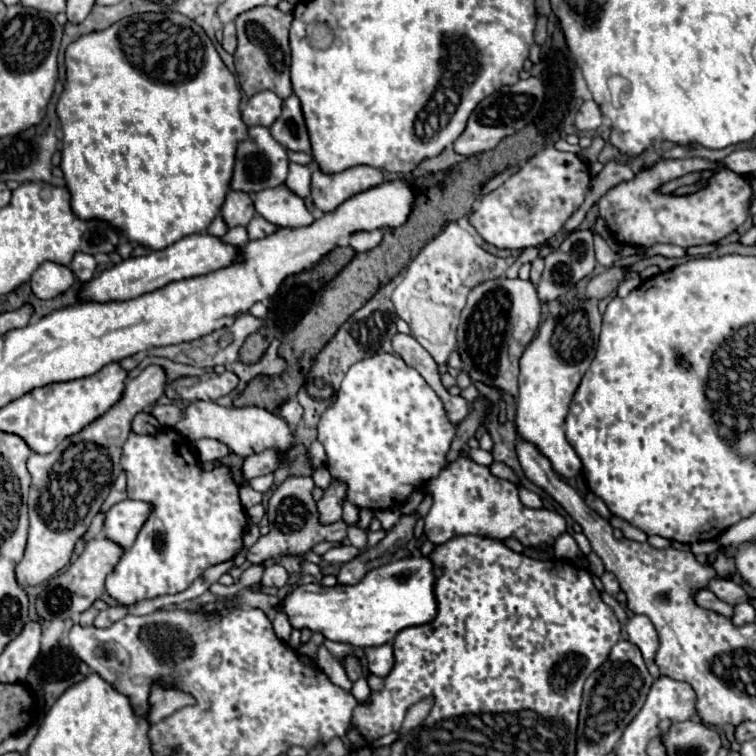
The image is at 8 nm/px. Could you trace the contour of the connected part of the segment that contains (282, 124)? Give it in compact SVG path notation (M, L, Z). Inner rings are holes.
M295 94L289 96L287 100L283 100L283 114L271 126L271 136L279 144L283 144L285 150L311 152L305 120L301 114L301 104Z

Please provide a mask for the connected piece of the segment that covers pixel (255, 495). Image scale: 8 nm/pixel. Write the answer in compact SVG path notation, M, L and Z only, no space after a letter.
M241 488L241 504L245 506L245 508L251 508L253 504L259 504L261 502L261 494L257 492L257 490L253 490L253 488Z

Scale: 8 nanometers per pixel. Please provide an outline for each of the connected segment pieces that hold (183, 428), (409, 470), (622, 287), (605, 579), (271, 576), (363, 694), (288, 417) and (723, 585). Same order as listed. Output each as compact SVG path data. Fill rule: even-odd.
M195 400L183 406L183 418L177 422L175 430L181 432L181 436L185 436L191 442L199 438L215 438L227 444L237 456L251 456L255 452L263 452L275 446L279 446L281 452L287 452L295 444L295 434L291 432L291 428L279 416L263 408L219 406L215 402L205 400Z
M375 354L353 364L341 382L337 400L321 414L317 426L317 440L327 454L327 470L333 480L347 486L347 500L367 510L399 508L413 490L439 476L453 436L455 426L447 420L441 398L417 370L393 354Z
M631 274L631 276L627 276L627 278L619 284L619 288L617 288L617 296L627 296L627 294L629 294L631 290L635 290L639 284L641 284L639 274Z
M605 572L605 574L601 576L601 582L603 582L603 586L605 586L605 592L607 592L607 594L611 594L611 596L617 596L617 592L619 592L619 582L617 582L615 574L611 574L611 572Z
M271 564L265 568L263 572L263 578L261 578L261 584L263 586L273 586L273 588L281 588L285 582L289 580L289 572L281 566L281 564Z
M361 676L359 680L353 682L353 686L351 686L351 694L353 694L357 700L365 700L365 698L369 698L371 688L367 686L367 680L365 680L363 676Z
M291 398L289 402L285 402L285 404L281 406L279 416L281 416L291 428L295 428L295 426L299 424L301 416L303 416L303 408L301 408L301 404L297 402L297 398Z
M713 578L713 580L709 582L709 590L711 590L719 600L723 600L723 602L727 602L727 604L731 604L731 606L737 606L737 604L741 604L741 602L749 602L749 600L751 600L751 596L749 596L741 586L737 586L737 584L731 582L731 580L723 580L723 578Z

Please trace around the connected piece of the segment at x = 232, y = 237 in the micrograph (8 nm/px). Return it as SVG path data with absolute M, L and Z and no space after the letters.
M239 226L239 228L231 228L225 236L223 236L225 242L229 244L235 244L235 246L241 246L241 244L247 244L249 242L249 236L247 236L247 228L245 226Z

